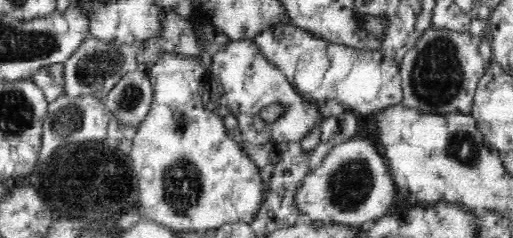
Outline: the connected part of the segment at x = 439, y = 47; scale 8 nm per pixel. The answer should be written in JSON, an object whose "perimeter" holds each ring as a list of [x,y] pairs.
{"perimeter":[[[434,27],[405,51],[400,62],[403,107],[434,116],[471,115],[475,91],[488,64],[472,35]]]}

